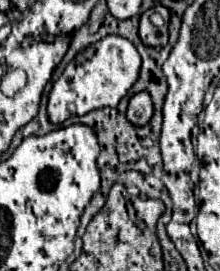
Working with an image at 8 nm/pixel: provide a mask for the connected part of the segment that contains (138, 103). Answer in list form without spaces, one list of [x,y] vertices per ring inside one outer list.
[[[138,92],[130,98],[128,108],[126,108],[126,118],[134,124],[134,126],[144,126],[148,124],[148,120],[152,118],[152,100],[148,92]]]

